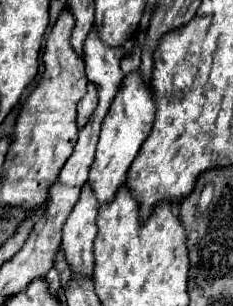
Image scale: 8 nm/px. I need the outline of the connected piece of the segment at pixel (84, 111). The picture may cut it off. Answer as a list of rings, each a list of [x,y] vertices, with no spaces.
[[[95,83],[87,85],[87,95],[79,101],[77,105],[77,125],[79,129],[87,123],[87,119],[91,117],[91,113],[95,111],[95,103],[97,103],[97,91],[95,91]]]

